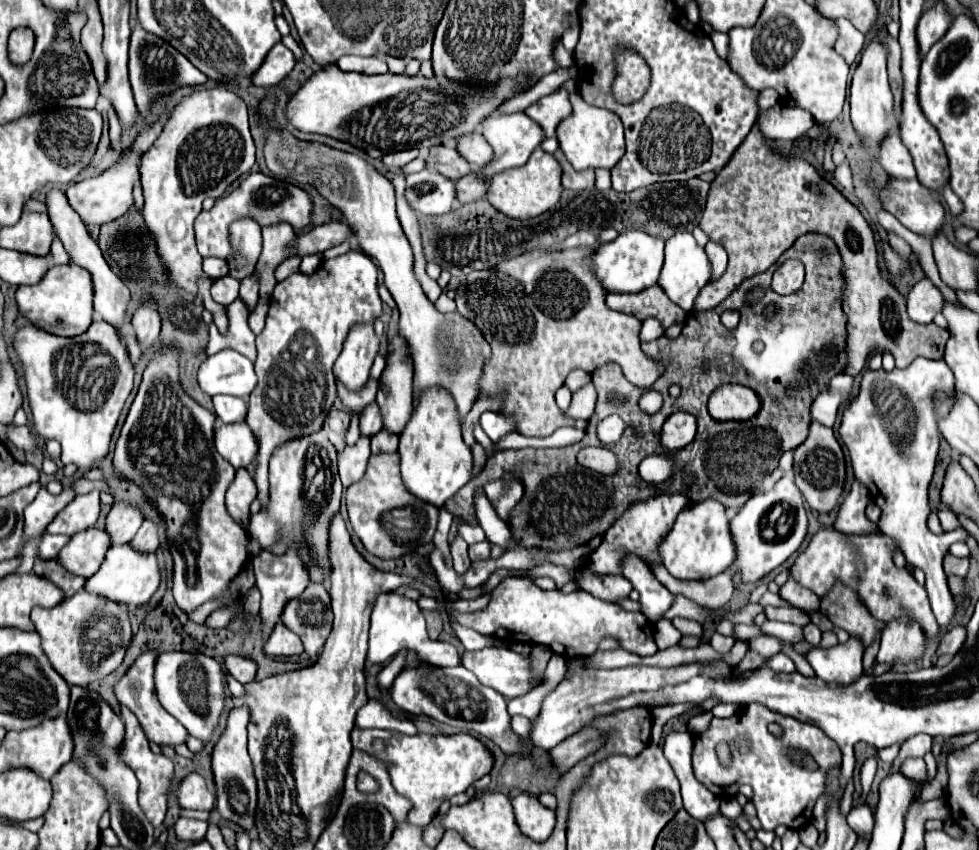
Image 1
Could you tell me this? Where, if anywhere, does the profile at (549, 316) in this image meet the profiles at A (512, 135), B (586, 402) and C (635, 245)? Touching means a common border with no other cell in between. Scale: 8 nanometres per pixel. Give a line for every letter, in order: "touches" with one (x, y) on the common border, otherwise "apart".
A: apart
B: touches (572, 419)
C: touches (595, 276)

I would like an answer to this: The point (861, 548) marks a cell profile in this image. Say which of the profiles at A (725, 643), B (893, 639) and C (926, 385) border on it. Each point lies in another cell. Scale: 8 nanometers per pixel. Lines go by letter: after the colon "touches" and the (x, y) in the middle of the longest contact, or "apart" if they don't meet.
A: apart
B: touches (910, 619)
C: touches (931, 607)

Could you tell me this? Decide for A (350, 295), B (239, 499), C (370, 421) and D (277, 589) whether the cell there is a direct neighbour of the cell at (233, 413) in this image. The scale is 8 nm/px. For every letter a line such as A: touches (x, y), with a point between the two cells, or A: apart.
A: touches (247, 409)
B: apart
C: apart
D: apart

